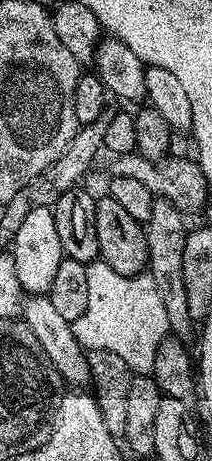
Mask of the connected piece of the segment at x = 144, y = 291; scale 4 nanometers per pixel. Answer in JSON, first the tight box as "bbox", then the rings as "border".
{"bbox":[73,259,169,374],"border":[[[96,259],[87,265],[89,275],[89,303],[85,315],[73,323],[75,337],[84,350],[113,351],[121,355],[132,374],[153,374],[153,359],[157,359],[157,347],[169,335],[165,303],[157,292],[157,283],[151,281],[150,272],[135,277],[117,275],[103,260]]]}

